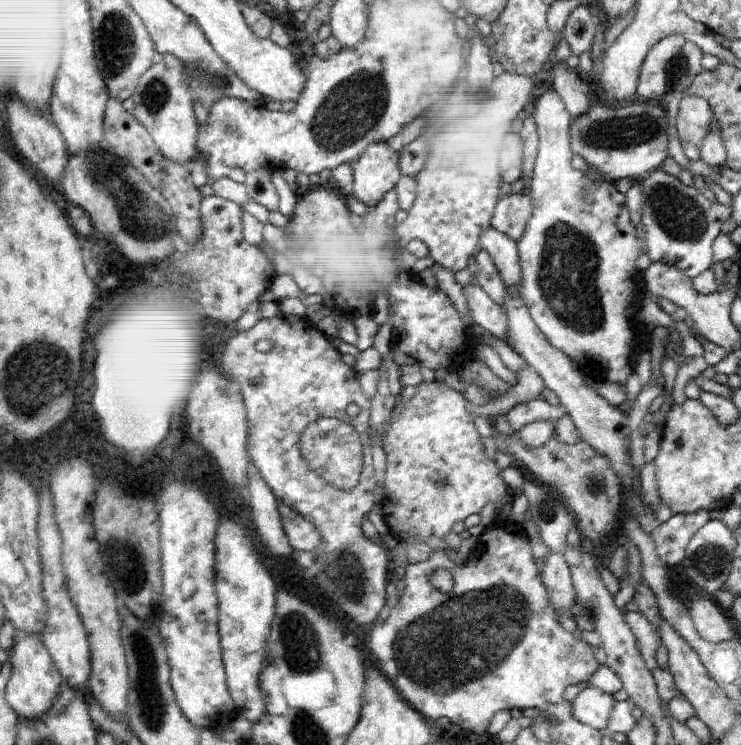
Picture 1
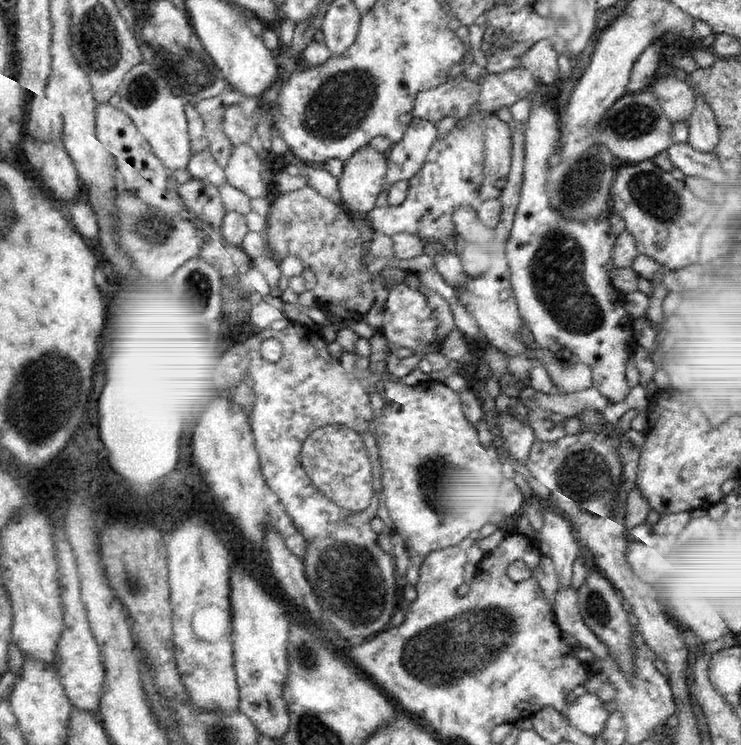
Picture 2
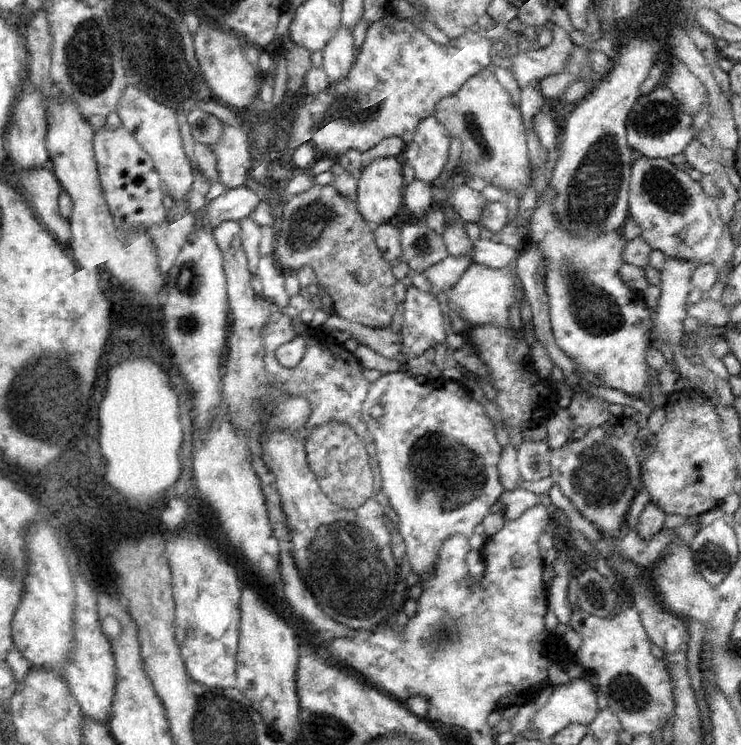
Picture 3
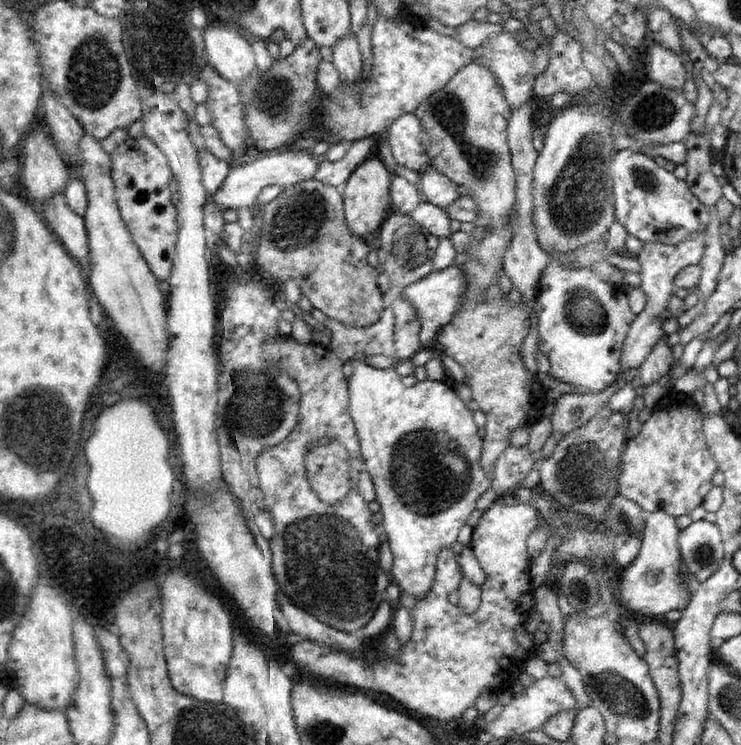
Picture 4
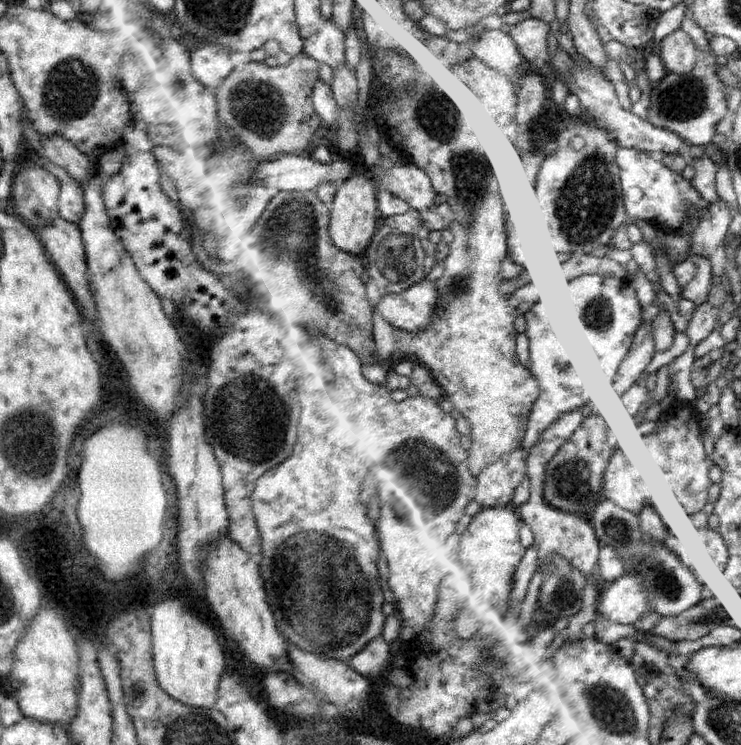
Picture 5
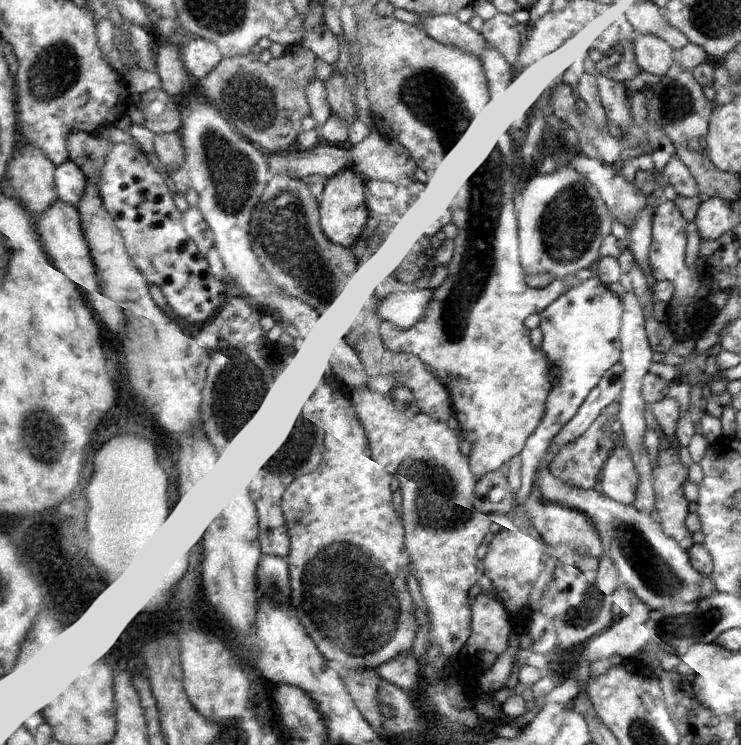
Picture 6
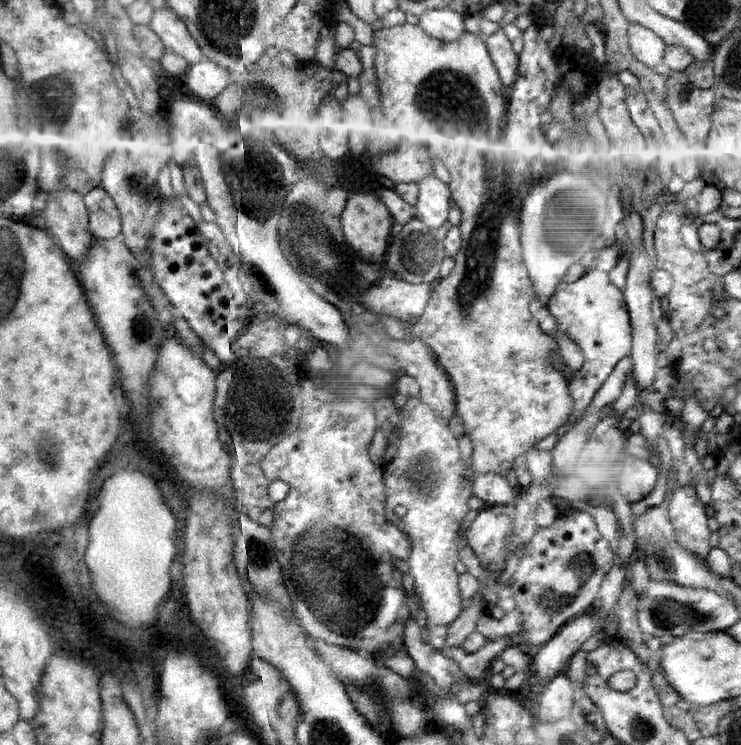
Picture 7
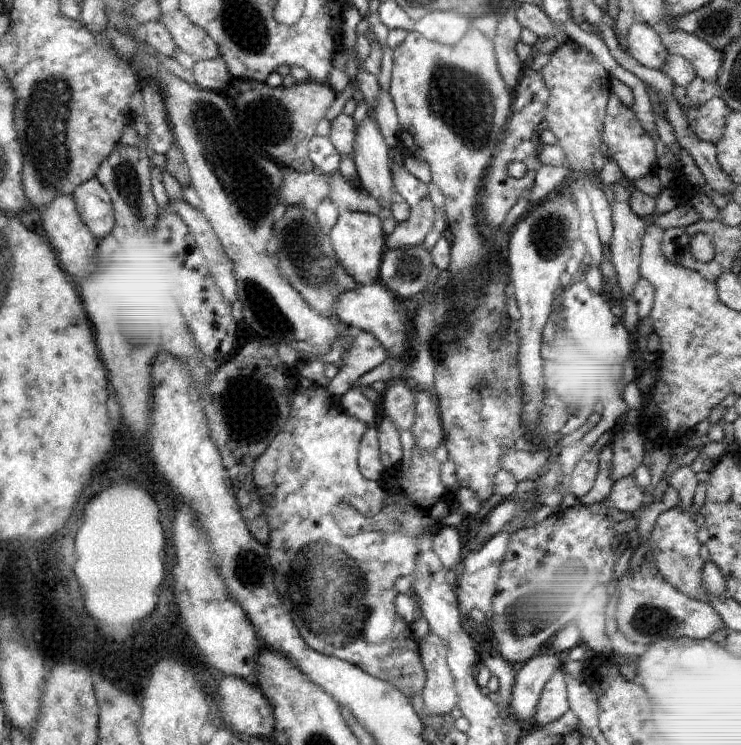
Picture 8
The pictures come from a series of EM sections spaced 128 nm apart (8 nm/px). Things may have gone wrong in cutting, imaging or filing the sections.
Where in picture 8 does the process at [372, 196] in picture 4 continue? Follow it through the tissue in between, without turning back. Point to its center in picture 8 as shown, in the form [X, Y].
[358, 237]

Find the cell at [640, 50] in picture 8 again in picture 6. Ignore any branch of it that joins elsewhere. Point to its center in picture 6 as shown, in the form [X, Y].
[653, 56]

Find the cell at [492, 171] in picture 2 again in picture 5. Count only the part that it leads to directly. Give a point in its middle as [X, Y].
[450, 132]

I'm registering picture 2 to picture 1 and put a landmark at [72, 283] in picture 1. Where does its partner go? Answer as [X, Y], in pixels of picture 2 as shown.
[80, 289]

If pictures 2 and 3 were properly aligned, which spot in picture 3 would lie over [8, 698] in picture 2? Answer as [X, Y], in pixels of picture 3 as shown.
[11, 685]

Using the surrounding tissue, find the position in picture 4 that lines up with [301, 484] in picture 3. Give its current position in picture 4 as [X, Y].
[289, 481]

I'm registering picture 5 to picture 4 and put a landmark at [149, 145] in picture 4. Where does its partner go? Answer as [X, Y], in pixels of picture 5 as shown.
[139, 148]

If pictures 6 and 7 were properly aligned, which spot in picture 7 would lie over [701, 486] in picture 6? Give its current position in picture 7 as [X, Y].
[718, 481]

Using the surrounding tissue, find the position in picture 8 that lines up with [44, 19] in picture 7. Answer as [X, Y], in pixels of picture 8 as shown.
[52, 9]

